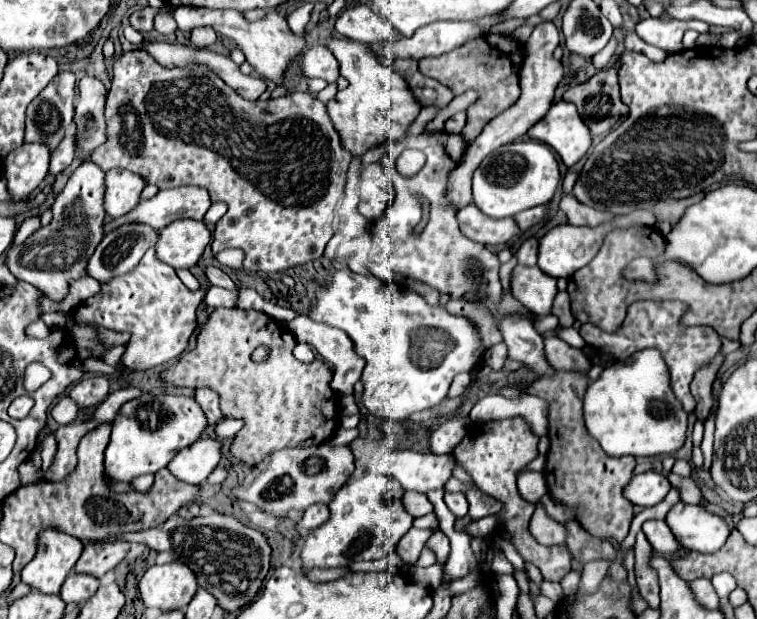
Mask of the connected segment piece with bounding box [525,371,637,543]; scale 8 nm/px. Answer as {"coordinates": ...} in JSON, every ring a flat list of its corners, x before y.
{"coordinates":[[555,371,551,377,543,377,525,387,527,395,537,395,549,403,549,439,551,447,547,453,547,463,543,477,547,481,547,491,553,499,567,507,577,509,579,525,599,539,609,539,621,543,633,521,633,505,623,497,623,487,633,477,635,459,631,455,611,457,601,445,587,433,583,423,583,395,589,381,581,373]]}

